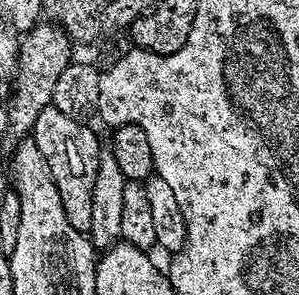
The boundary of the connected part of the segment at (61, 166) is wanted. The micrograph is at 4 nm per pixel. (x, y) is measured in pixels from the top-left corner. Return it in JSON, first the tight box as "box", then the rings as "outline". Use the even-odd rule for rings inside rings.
{"box":[32,104,100,232],"outline":[[[51,104],[43,108],[40,116],[36,116],[32,131],[32,141],[52,172],[56,192],[60,192],[60,204],[64,204],[64,216],[68,216],[68,224],[83,232],[89,232],[92,228],[92,192],[100,153],[98,138],[93,128],[86,125],[90,124],[72,116],[64,116],[60,108]]]}

